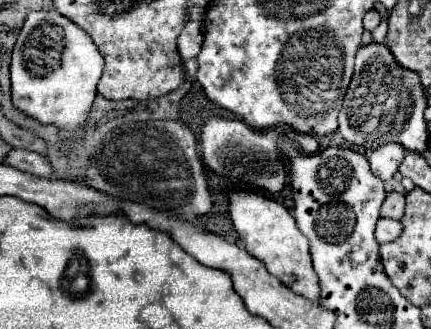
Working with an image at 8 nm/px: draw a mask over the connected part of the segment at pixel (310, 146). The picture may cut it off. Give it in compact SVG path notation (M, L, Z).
M210 118L202 128L202 156L204 164L238 186L256 186L254 190L278 192L282 190L288 174L284 172L282 154L278 150L278 136L286 134L304 154L314 154L318 150L318 142L314 136L292 132L288 126L270 128L270 130L252 130L242 120L224 120L224 118Z

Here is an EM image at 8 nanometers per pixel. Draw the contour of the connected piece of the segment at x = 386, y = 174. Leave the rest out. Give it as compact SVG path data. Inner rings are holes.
M384 144L384 146L380 146L380 148L376 148L372 152L372 156L368 158L368 162L370 162L370 168L374 170L374 174L378 174L382 180L388 180L398 170L404 154L406 154L404 146Z

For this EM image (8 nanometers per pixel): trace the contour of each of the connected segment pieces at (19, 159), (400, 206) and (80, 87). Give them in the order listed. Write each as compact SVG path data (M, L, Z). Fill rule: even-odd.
M10 148L2 160L4 164L10 164L22 172L34 174L34 176L50 176L50 164L46 162L46 158L42 154L24 150L24 148Z
M388 192L386 194L386 200L382 202L382 208L380 208L380 216L382 218L392 218L392 220L398 220L402 216L402 210L404 210L404 194L400 192Z
M40 10L40 12L30 12L18 40L12 50L12 64L10 64L10 82L12 82L12 104L32 120L40 124L52 124L58 128L58 148L60 154L68 156L70 150L78 148L86 140L86 124L92 112L92 104L96 98L96 84L102 76L104 68L104 58L94 46L92 38L74 26L68 18L62 18L54 10Z

